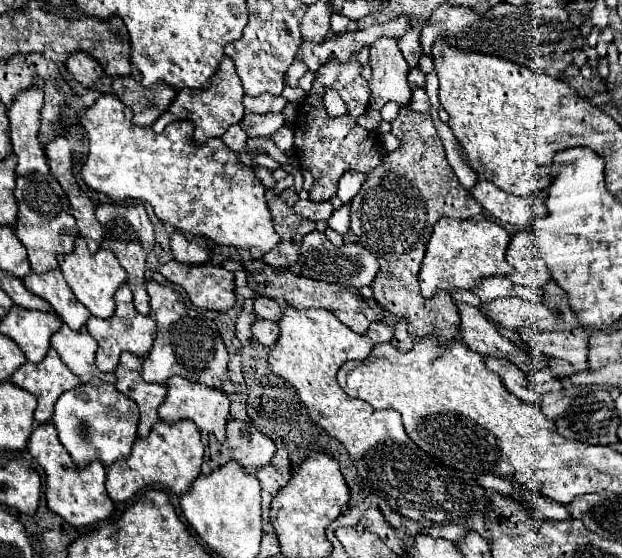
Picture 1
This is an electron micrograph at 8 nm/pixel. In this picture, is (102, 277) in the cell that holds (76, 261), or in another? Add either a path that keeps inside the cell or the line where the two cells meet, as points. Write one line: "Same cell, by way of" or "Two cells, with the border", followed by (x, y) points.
Same cell, by way of (98, 278)

